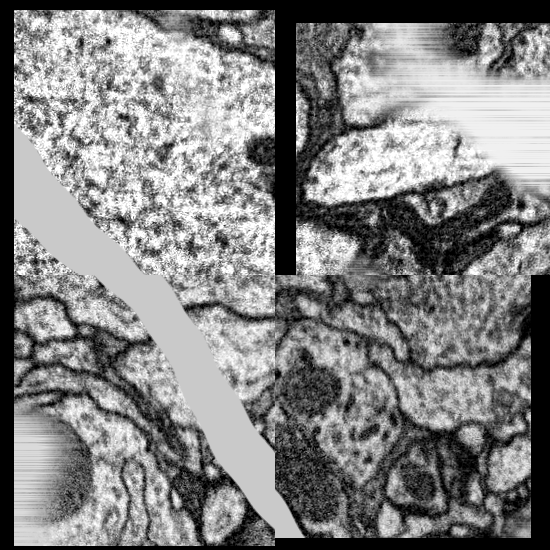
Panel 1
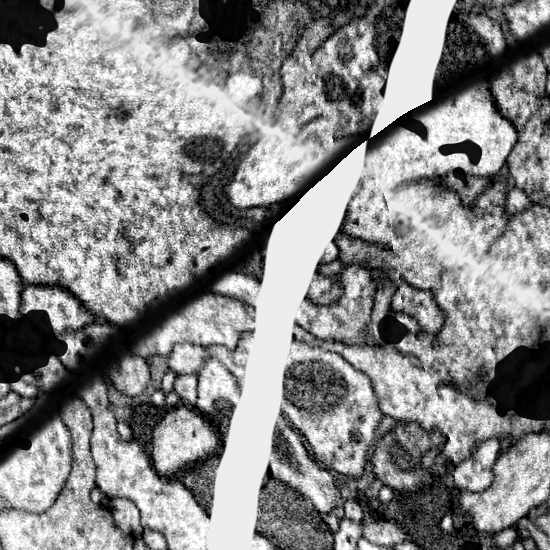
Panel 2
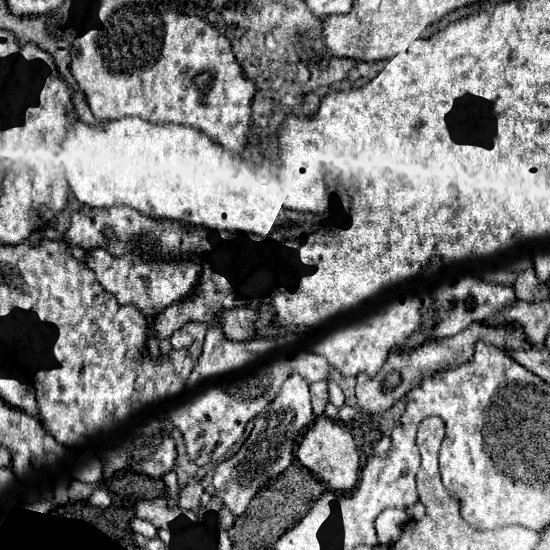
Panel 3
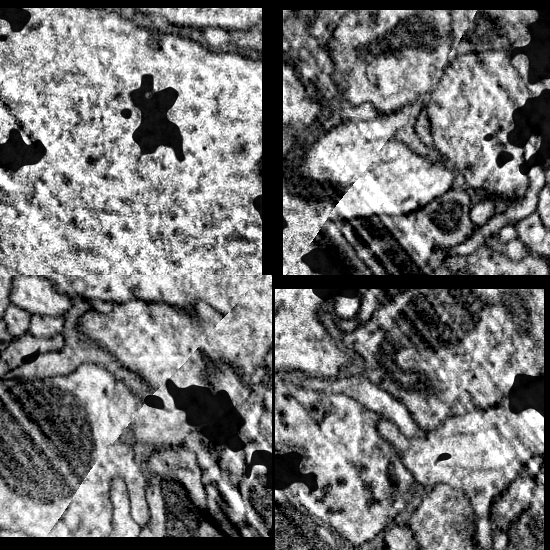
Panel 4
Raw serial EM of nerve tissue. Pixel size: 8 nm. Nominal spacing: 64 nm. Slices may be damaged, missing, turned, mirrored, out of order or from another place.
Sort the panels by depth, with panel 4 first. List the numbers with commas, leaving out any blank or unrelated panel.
4, 1, 3, 2

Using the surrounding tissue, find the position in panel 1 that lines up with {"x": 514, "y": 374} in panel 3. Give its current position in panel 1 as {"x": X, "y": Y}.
{"x": 50, "y": 412}

